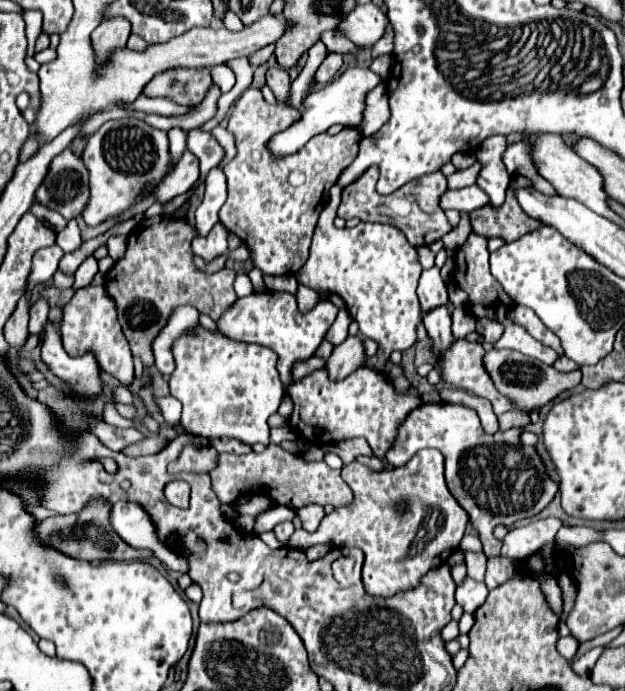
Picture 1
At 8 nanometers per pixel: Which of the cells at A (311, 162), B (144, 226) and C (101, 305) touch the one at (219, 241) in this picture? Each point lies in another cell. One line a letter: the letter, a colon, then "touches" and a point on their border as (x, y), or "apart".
A: touches (223, 225)
B: touches (191, 245)
C: apart

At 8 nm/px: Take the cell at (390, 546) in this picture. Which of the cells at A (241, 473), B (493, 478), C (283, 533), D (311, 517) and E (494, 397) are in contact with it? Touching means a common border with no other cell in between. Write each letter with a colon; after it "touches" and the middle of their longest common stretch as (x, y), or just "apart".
A: touches (348, 487)
B: touches (443, 474)
C: touches (290, 536)
D: touches (316, 528)
E: apart

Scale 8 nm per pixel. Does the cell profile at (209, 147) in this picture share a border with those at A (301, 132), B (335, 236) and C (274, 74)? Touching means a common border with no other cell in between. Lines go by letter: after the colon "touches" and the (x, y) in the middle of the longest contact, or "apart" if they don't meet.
A: apart
B: apart
C: apart

